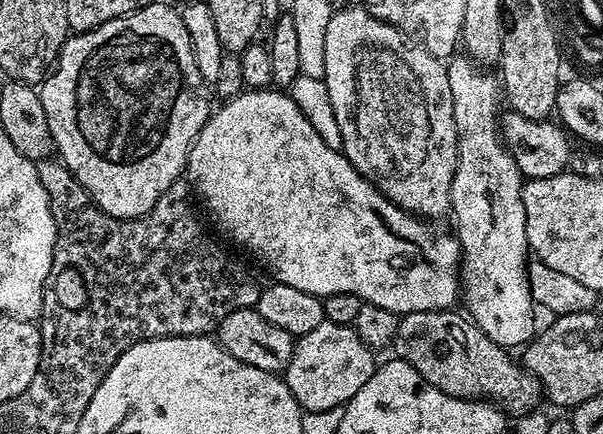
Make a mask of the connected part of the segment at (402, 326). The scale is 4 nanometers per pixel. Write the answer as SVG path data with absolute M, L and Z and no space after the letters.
M456 309L428 310L427 312L411 312L404 315L397 323L397 331L393 337L392 353L398 354L400 361L406 366L415 368L418 379L434 390L441 390L451 398L471 398L488 400L504 410L506 415L529 414L533 406L543 402L543 391L539 380L528 373L520 361L512 358L510 351L504 346L495 344L464 313L456 314Z

